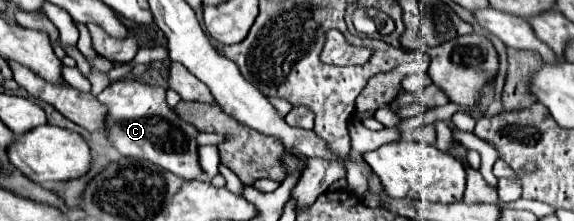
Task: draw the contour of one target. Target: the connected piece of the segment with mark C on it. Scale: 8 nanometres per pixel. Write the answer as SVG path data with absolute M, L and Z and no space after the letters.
M123 78L111 82L101 92L101 104L109 108L109 138L123 156L141 158L151 164L157 164L183 180L197 180L203 176L197 154L199 130L181 120L173 108L167 108L165 88L151 86L135 78Z

